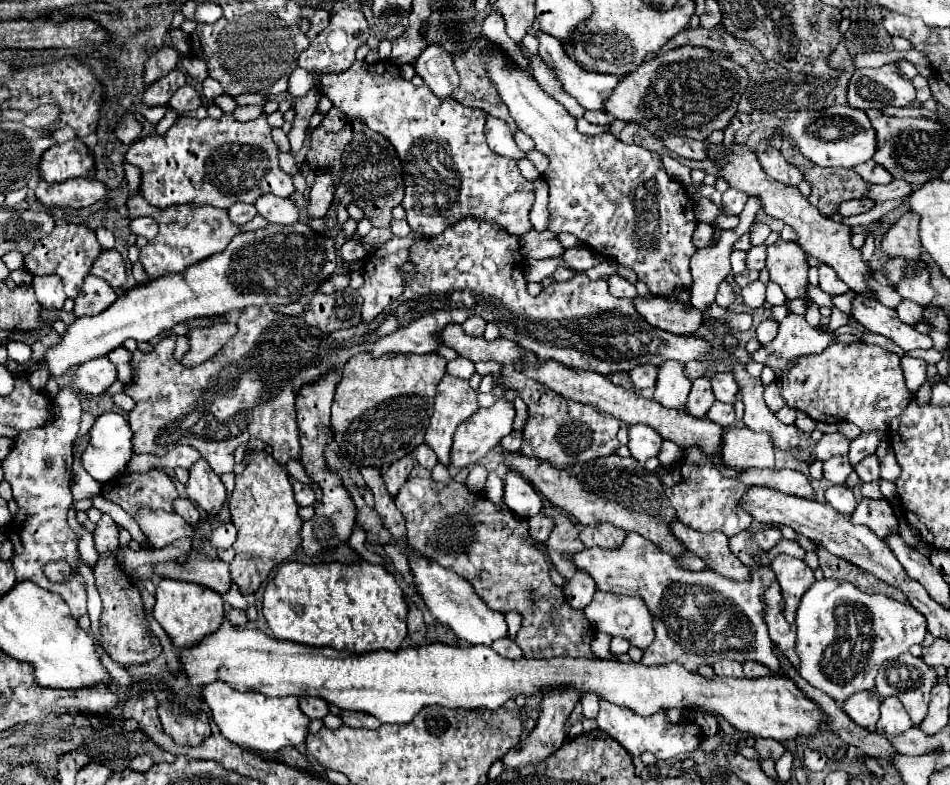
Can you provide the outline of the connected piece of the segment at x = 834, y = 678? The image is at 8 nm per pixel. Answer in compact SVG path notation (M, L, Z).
M816 581L802 597L796 611L796 653L800 657L798 673L816 689L828 693L834 701L844 701L858 691L874 691L874 679L880 665L906 653L912 645L922 643L926 635L926 617L912 605L904 605L886 595L868 595L846 581Z

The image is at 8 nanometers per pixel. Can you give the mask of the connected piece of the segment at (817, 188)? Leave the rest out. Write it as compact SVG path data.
M782 143L780 153L790 165L802 171L802 175L812 187L808 201L826 217L834 215L842 201L862 199L868 191L868 183L864 183L862 177L854 173L854 169L818 167L806 161L806 157L802 157L798 151L794 151L790 143Z

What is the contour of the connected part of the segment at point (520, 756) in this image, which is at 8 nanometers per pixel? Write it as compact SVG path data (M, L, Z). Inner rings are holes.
M566 689L566 691L546 691L542 695L542 713L540 713L540 719L536 723L536 729L528 735L528 739L520 741L518 747L510 749L502 763L504 763L504 769L516 769L516 767L524 767L524 765L536 765L536 763L542 763L546 761L556 749L560 749L566 741L566 731L564 731L564 723L568 719L568 715L572 713L576 701L580 699L578 697L580 693L574 693L574 689Z

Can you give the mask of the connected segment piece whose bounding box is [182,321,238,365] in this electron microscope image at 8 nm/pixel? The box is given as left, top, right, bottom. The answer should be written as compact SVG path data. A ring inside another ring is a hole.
M216 323L212 327L196 327L188 333L190 351L182 359L182 365L200 365L202 361L214 357L218 349L226 345L230 337L238 331L236 323Z

